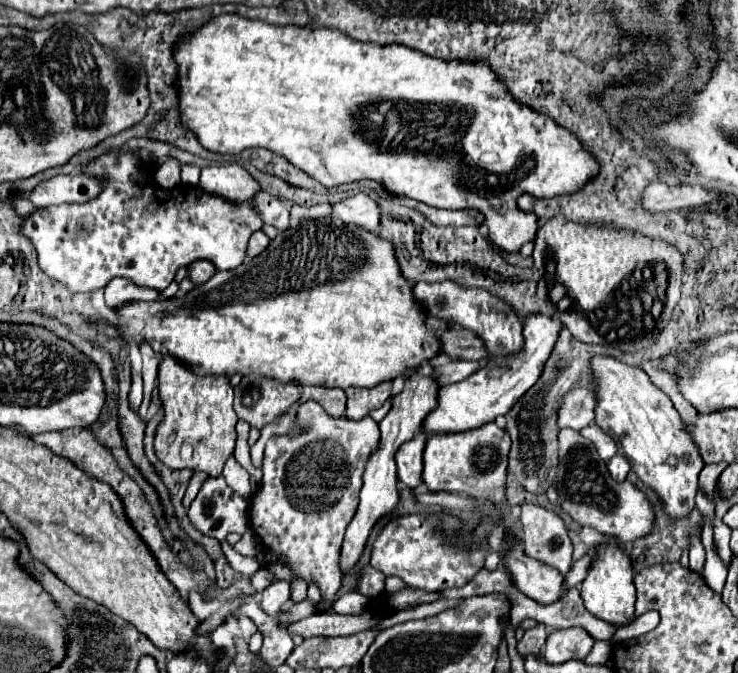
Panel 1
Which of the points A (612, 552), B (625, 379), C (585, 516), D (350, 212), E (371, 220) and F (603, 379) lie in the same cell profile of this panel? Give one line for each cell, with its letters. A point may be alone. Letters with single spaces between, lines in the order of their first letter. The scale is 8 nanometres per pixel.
A
B F
C
D E

